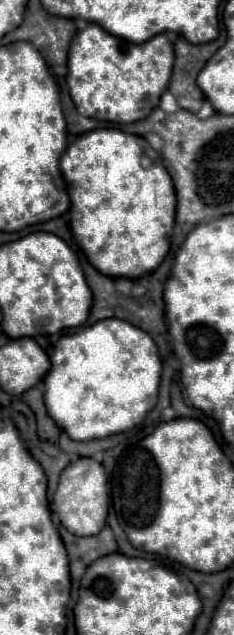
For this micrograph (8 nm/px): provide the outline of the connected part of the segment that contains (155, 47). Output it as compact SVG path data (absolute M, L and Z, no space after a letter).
M88 24L70 44L66 82L76 110L80 108L82 116L130 124L144 120L158 106L162 92L168 88L172 62L174 48L164 34L158 34L142 44L132 44L108 34L98 24Z

